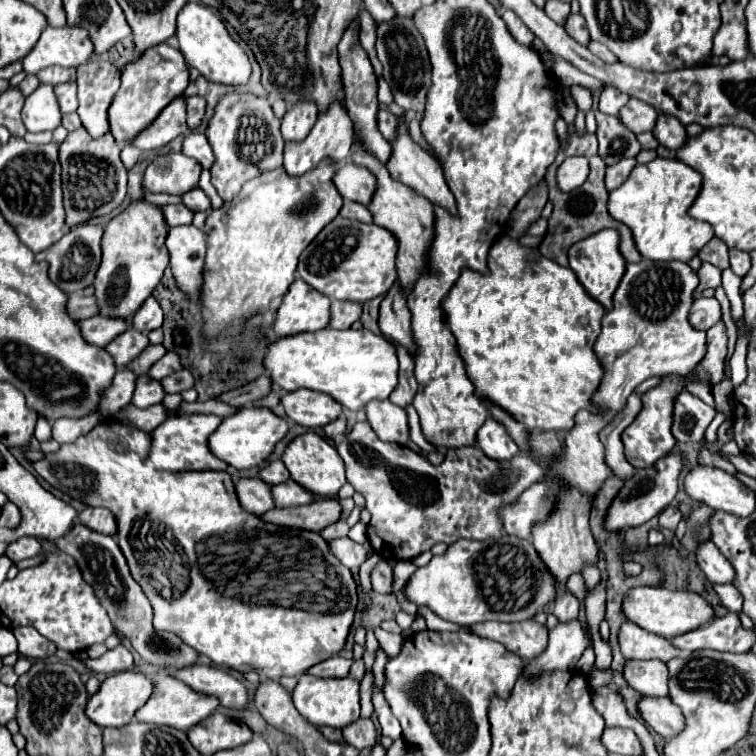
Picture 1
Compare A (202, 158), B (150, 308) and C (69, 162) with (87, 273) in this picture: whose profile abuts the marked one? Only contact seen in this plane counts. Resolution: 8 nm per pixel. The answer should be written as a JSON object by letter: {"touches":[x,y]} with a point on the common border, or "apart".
{"A":"apart","B":"apart","C":{"touches":[80,224]}}

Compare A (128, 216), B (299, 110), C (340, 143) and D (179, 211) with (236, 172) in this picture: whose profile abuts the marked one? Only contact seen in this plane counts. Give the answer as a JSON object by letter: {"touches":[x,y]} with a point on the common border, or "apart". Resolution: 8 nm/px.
{"A":"apart","B":{"touches":[280,132]},"C":{"touches":[282,154]},"D":"apart"}

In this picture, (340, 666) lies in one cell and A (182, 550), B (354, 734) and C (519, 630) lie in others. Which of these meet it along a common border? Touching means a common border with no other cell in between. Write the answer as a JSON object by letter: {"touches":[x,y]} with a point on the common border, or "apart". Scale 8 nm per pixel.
{"A":{"touches":[321,661]},"B":"apart","C":"apart"}

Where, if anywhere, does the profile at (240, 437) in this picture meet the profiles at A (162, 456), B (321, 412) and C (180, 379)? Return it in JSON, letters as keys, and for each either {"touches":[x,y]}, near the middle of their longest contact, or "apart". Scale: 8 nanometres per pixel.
{"A":{"touches":[212,451]},"B":{"touches":[286,417]},"C":"apart"}

